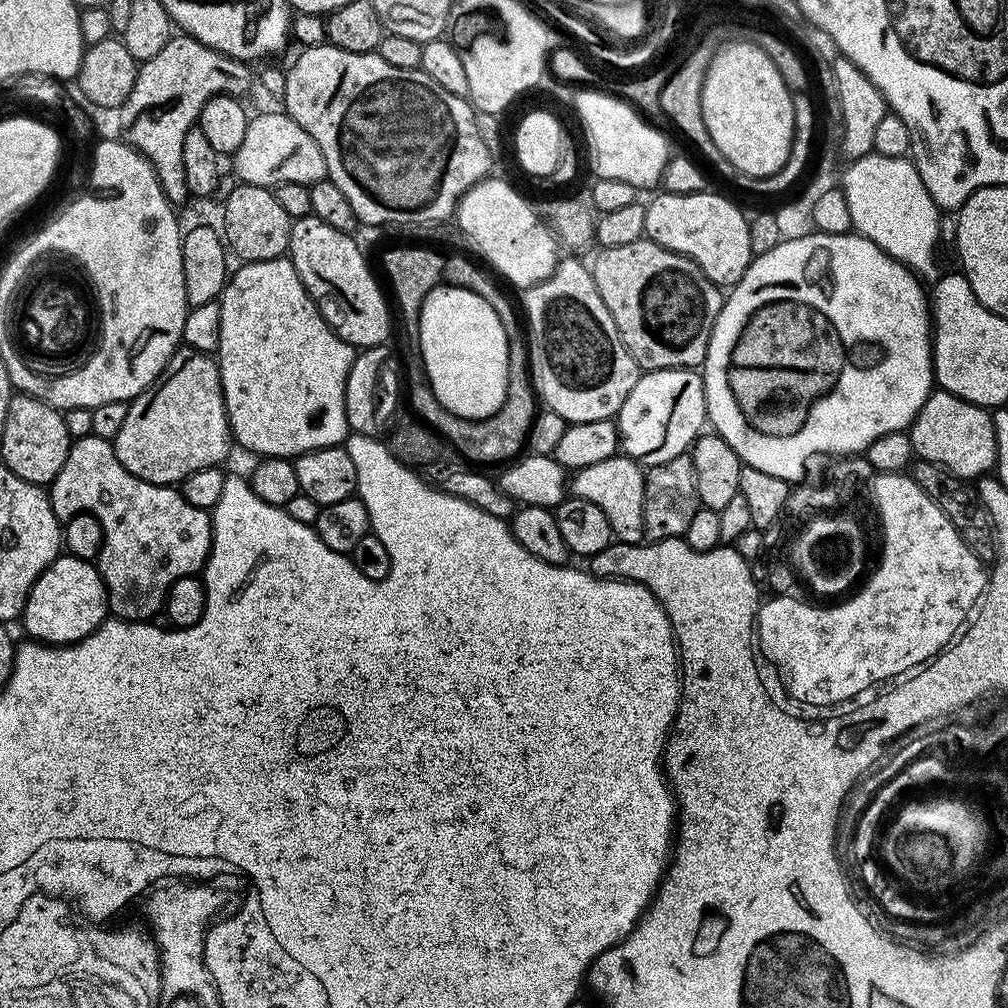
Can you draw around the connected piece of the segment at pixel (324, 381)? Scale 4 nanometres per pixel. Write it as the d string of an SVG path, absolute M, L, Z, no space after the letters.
M281 258L244 262L238 271L231 273L218 303L222 310L218 365L231 439L257 452L260 458L295 458L310 450L343 445L350 435L344 383L357 349L346 343L322 318L318 306L302 286L302 278L298 278L292 261Z

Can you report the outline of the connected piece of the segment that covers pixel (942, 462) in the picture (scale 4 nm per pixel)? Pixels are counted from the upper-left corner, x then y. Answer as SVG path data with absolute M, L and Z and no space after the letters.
M934 390L926 398L922 410L912 419L912 450L919 459L934 462L959 480L975 481L996 467L996 431L992 412L966 402L954 394Z

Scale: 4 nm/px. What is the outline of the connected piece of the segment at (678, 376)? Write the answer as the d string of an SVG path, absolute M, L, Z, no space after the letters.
M667 368L657 372L645 371L640 380L630 390L626 402L622 402L618 413L620 430L620 447L623 455L629 456L641 466L651 466L670 462L670 458L685 455L695 444L706 424L708 407L704 401L704 377L699 371L691 368Z

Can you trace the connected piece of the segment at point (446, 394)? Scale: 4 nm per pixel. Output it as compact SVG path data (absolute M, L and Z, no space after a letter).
M437 286L429 292L420 308L418 350L424 359L424 375L438 403L461 421L491 418L507 394L508 337L504 320L494 314L493 304L474 294L467 286Z

